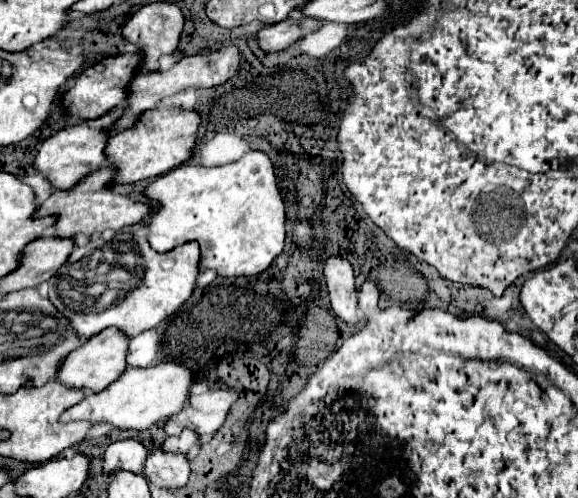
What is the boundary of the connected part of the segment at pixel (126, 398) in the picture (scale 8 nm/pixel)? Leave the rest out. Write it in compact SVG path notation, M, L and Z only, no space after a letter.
M162 361L154 367L144 369L132 367L126 369L126 373L122 373L122 377L114 381L114 385L108 385L100 393L90 393L80 403L70 407L62 415L62 421L88 419L94 423L112 423L120 429L148 429L150 425L164 421L184 409L194 381L196 371L178 361Z

